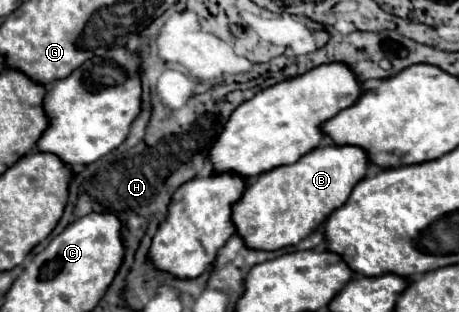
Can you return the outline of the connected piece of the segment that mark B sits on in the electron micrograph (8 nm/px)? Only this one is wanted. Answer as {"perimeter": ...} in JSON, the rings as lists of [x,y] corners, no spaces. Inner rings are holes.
{"perimeter":[[[321,145],[297,163],[271,169],[257,179],[251,179],[241,201],[233,205],[233,223],[237,233],[251,249],[275,251],[297,245],[309,237],[323,221],[351,195],[351,189],[365,177],[369,167],[367,151],[355,145]]]}

